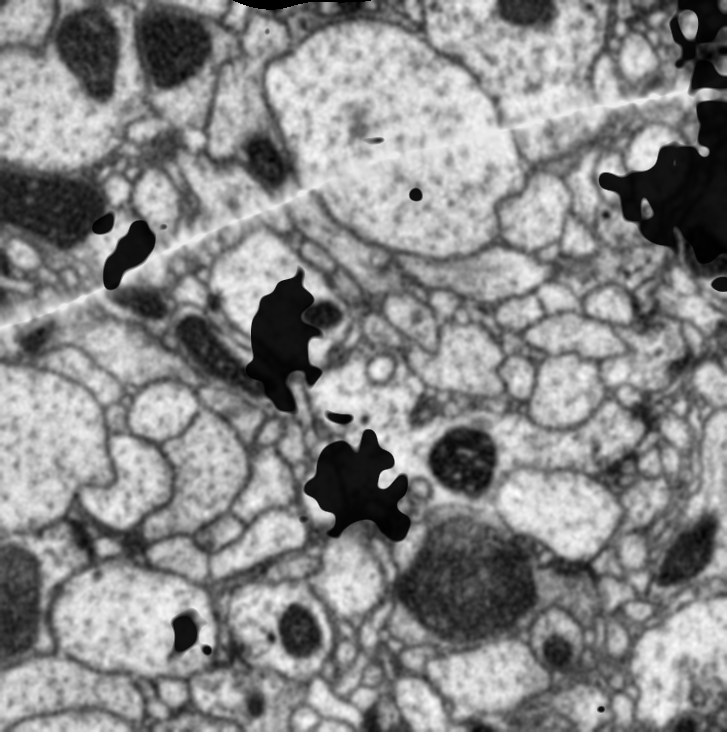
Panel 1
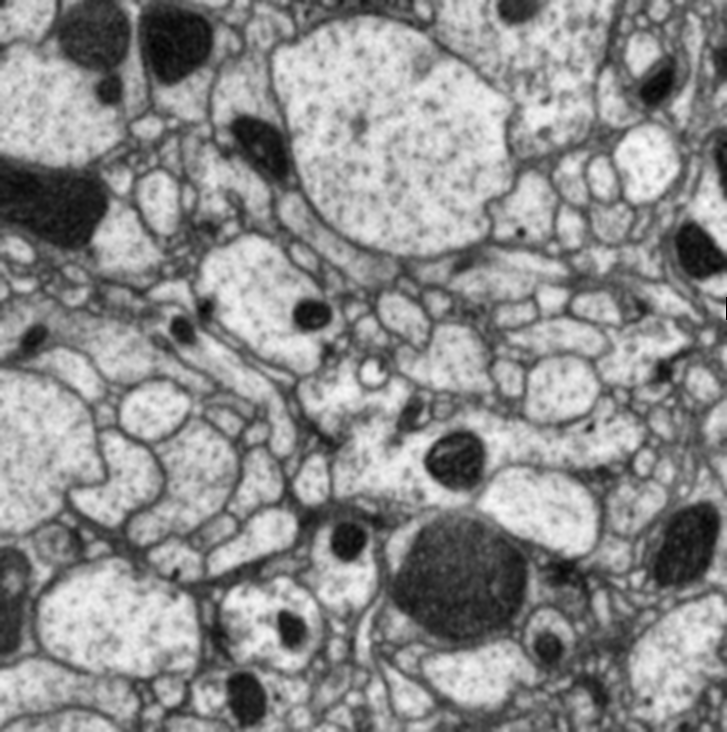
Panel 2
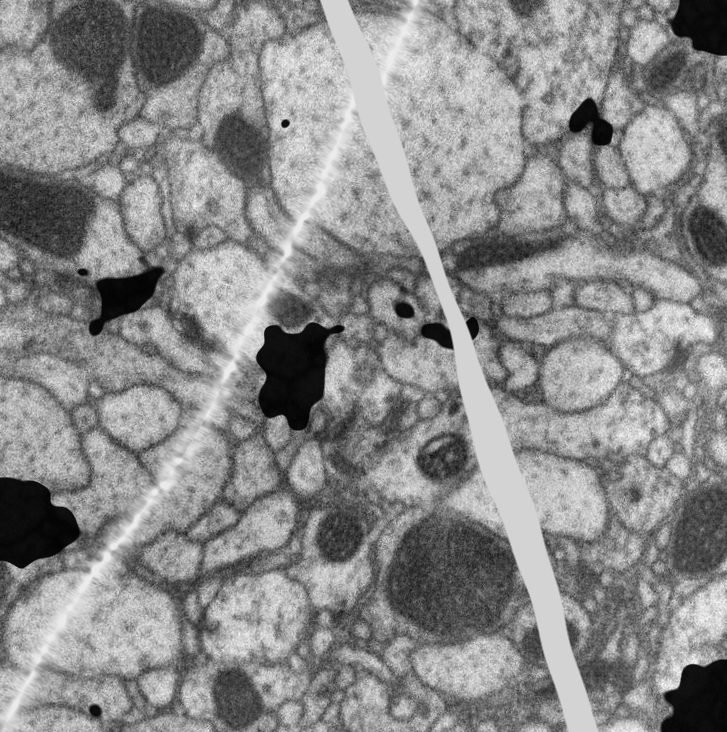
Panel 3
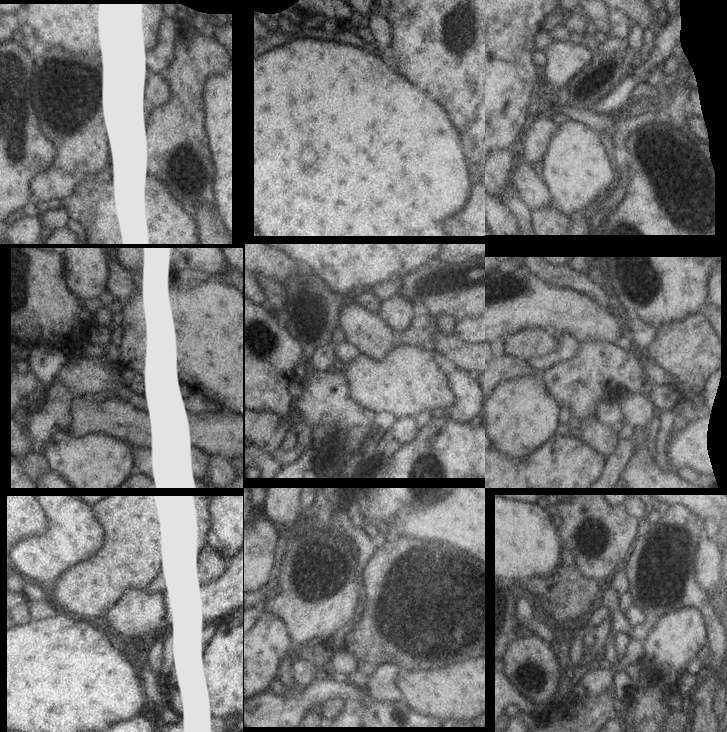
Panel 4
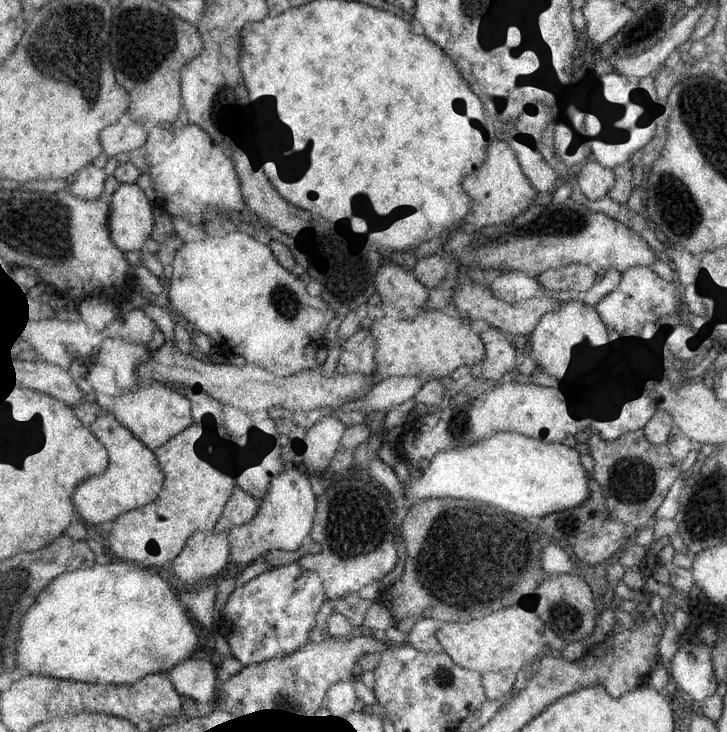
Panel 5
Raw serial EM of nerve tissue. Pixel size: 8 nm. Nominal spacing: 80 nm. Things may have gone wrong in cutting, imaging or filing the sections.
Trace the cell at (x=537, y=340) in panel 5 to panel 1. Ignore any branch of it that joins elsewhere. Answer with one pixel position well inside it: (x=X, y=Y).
(x=569, y=390)

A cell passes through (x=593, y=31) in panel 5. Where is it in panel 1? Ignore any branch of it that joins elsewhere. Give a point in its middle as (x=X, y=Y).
(x=635, y=57)

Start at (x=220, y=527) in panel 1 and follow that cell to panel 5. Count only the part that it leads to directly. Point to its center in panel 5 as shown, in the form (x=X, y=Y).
(x=243, y=507)

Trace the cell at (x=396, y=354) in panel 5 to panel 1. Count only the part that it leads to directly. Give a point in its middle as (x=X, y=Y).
(x=468, y=363)

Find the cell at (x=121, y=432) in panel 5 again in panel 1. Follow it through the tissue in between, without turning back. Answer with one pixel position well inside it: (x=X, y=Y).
(x=145, y=481)

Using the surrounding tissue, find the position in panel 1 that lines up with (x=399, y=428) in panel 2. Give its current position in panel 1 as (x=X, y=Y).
(x=406, y=426)

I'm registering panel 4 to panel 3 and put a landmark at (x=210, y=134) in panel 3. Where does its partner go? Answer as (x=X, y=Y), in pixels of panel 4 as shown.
(x=160, y=177)

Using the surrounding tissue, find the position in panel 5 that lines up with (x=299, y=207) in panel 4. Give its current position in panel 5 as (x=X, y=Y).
(x=323, y=169)

